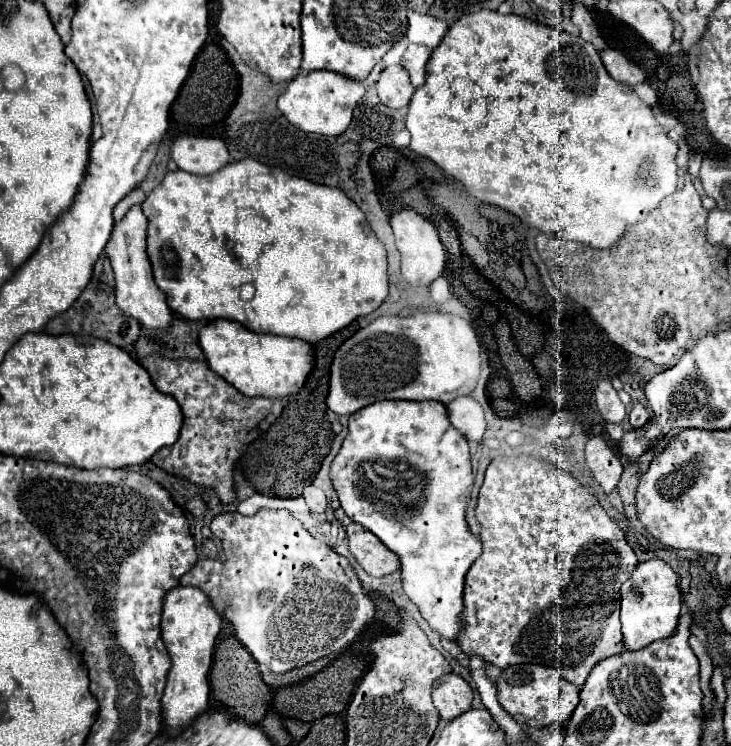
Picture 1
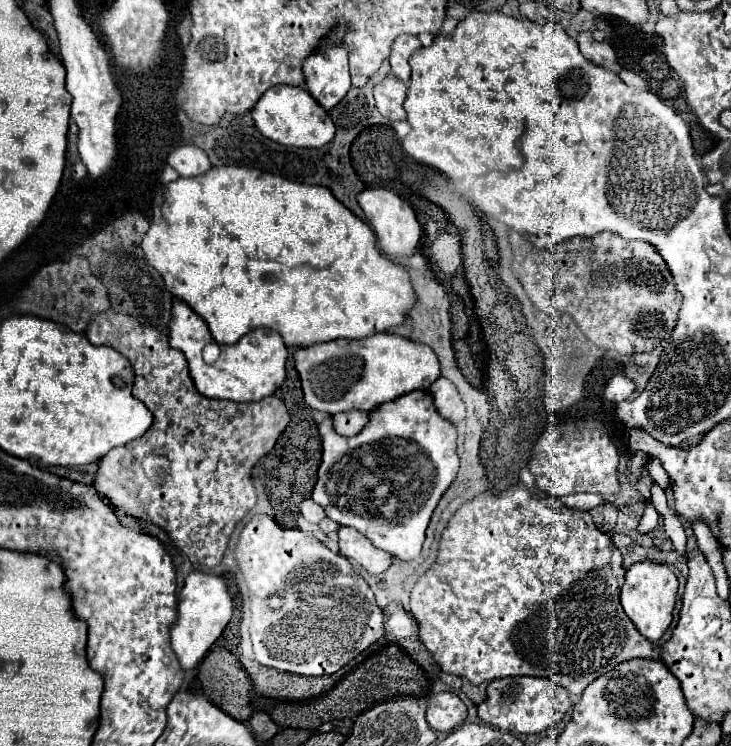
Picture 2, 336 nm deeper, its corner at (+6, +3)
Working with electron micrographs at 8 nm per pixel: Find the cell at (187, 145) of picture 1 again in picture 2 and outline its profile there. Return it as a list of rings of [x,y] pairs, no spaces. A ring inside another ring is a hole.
[[[178,146],[168,154],[168,164],[184,178],[200,176],[210,168],[210,160],[204,150],[196,146]]]

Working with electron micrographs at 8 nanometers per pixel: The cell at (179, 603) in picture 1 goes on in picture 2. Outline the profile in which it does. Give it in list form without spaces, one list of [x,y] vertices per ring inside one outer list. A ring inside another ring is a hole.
[[[190,572],[184,580],[184,588],[178,596],[178,622],[172,626],[172,648],[184,670],[190,670],[210,650],[210,646],[222,636],[232,618],[232,598],[222,576],[210,572]]]

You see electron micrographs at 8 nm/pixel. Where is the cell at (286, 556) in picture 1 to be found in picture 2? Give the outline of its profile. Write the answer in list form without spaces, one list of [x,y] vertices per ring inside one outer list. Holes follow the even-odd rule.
[[[258,514],[244,526],[240,534],[236,558],[250,588],[250,634],[256,660],[262,666],[302,676],[328,676],[338,672],[352,658],[362,654],[384,636],[384,614],[376,606],[374,594],[364,578],[342,554],[334,554],[310,532],[302,532],[296,528],[284,530],[276,526],[270,516]]]

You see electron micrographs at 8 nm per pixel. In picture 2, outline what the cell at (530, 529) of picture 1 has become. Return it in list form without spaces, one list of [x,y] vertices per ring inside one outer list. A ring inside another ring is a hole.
[[[516,484],[510,490],[502,492],[500,496],[494,496],[490,492],[478,494],[474,500],[466,502],[448,522],[446,530],[442,532],[440,546],[438,546],[438,558],[436,562],[418,578],[410,592],[410,612],[418,620],[420,628],[420,640],[426,646],[426,650],[434,656],[436,664],[446,674],[454,674],[460,678],[468,678],[472,684],[484,684],[492,682],[504,676],[540,676],[556,682],[558,686],[566,688],[570,696],[576,700],[580,698],[582,690],[594,682],[598,676],[610,672],[620,662],[632,660],[632,658],[652,658],[652,642],[648,642],[636,626],[632,626],[632,620],[624,614],[620,606],[620,590],[624,584],[624,568],[622,568],[622,554],[614,546],[612,538],[608,534],[602,534],[588,512],[576,512],[570,508],[552,510],[550,498],[536,498],[528,492],[526,486]]]

